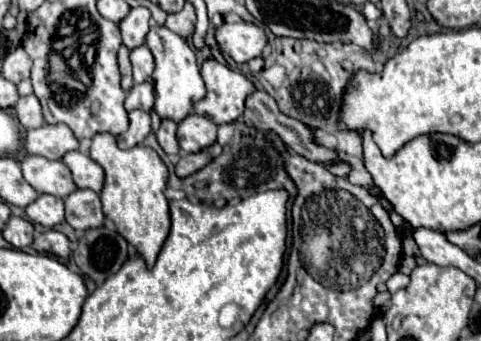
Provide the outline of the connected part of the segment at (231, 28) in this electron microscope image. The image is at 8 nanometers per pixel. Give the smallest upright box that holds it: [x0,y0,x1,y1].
[214,21,266,63]

